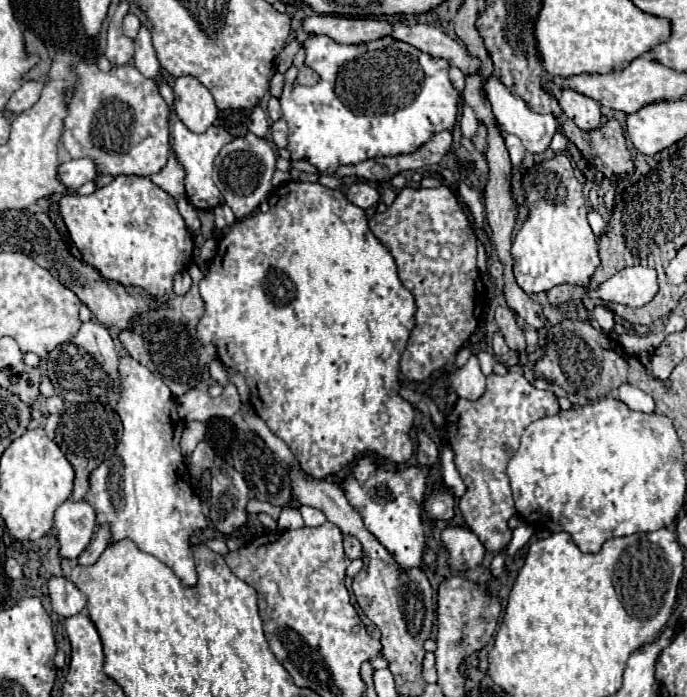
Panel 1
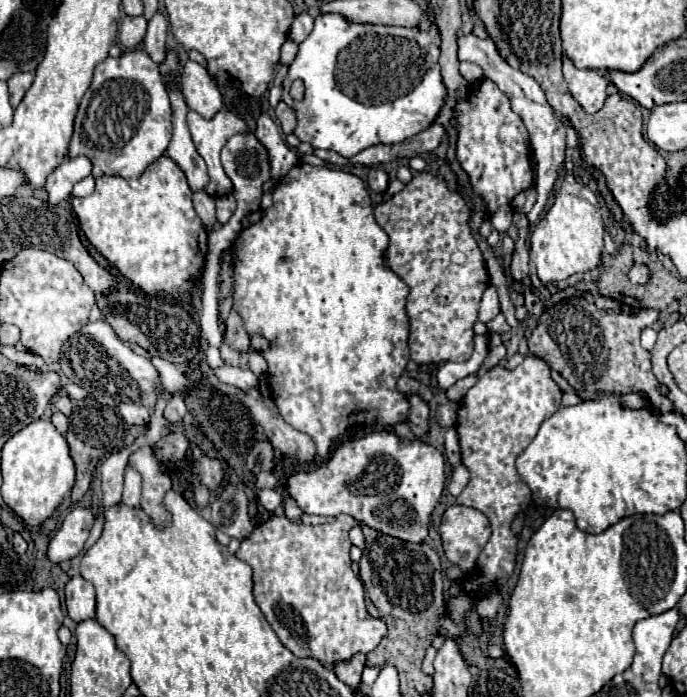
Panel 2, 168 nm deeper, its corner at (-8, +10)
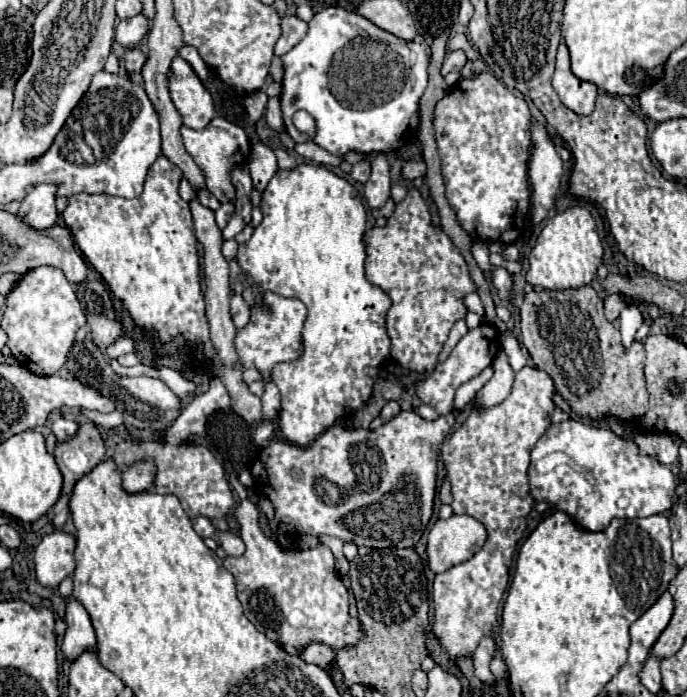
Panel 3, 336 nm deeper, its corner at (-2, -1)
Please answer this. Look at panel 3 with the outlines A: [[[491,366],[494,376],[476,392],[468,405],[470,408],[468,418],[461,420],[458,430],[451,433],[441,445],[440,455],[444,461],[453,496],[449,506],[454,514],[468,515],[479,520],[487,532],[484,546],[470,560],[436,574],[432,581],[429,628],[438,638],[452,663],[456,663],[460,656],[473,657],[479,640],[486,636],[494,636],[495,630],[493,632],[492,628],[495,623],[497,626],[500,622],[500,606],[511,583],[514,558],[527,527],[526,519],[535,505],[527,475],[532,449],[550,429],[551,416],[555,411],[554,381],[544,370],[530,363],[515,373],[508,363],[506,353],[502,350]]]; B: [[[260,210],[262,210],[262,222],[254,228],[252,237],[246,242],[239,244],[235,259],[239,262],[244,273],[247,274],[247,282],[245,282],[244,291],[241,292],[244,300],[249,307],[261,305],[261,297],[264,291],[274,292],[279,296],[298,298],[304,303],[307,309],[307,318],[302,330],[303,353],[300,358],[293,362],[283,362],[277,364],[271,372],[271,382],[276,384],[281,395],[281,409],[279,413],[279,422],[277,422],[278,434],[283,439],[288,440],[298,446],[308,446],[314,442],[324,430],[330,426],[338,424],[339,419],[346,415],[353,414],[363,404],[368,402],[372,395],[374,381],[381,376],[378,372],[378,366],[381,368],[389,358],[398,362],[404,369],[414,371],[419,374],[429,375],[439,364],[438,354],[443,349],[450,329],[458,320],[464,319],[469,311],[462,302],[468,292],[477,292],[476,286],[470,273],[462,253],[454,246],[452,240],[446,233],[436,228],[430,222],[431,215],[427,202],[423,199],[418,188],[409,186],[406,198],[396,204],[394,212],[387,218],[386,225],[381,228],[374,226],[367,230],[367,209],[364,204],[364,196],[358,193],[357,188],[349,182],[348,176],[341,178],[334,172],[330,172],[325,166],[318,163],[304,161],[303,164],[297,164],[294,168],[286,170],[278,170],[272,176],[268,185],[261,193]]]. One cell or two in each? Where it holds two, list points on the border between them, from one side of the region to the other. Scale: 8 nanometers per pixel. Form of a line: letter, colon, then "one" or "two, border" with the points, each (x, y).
A: two, border (515, 373), (510, 392), (503, 400), (486, 409), (473, 408), (470, 410)
B: two, border (365, 228), (362, 234), (364, 274), (390, 300), (385, 313), (390, 357)

